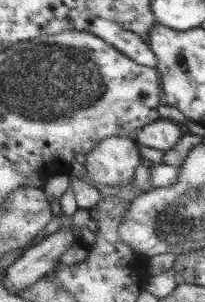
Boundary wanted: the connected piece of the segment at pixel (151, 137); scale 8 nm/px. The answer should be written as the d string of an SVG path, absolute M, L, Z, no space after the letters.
M161 118L142 130L136 136L136 141L140 145L168 152L179 145L186 133L184 125Z

